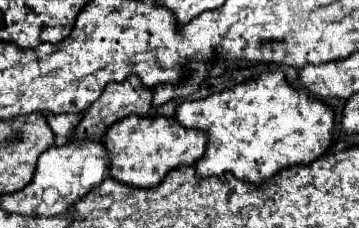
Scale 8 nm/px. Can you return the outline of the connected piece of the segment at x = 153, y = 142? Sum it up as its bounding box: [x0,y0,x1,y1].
[103,115,205,187]

